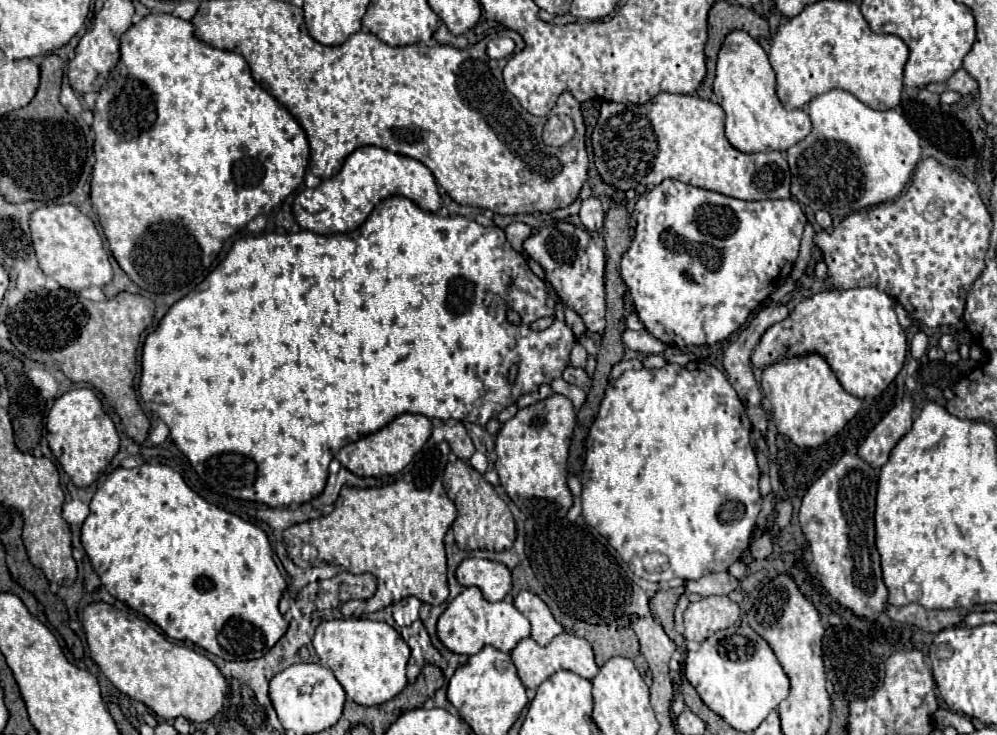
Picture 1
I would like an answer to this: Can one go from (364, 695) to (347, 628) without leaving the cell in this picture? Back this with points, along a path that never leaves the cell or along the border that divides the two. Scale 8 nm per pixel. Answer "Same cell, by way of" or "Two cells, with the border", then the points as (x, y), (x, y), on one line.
Same cell, by way of (364, 675)

